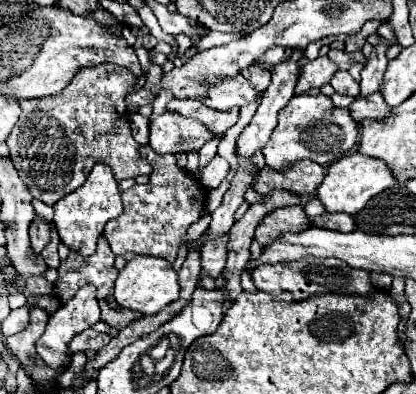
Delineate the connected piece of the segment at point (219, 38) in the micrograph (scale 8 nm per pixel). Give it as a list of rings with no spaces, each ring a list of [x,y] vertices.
[[[210,31],[210,33],[203,37],[200,41],[194,44],[194,47],[198,51],[202,51],[205,49],[209,49],[211,47],[220,46],[223,44],[228,44],[233,40],[240,39],[244,37],[246,34],[243,32],[239,33],[221,33],[218,31]]]

